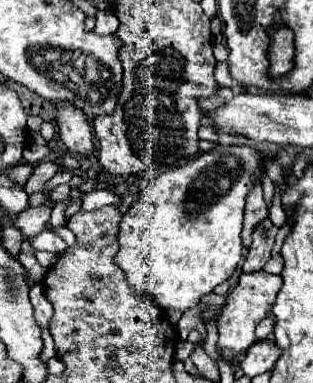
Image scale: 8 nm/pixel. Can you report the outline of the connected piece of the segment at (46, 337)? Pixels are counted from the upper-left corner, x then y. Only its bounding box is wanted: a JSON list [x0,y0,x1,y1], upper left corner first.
[41,329,57,363]

